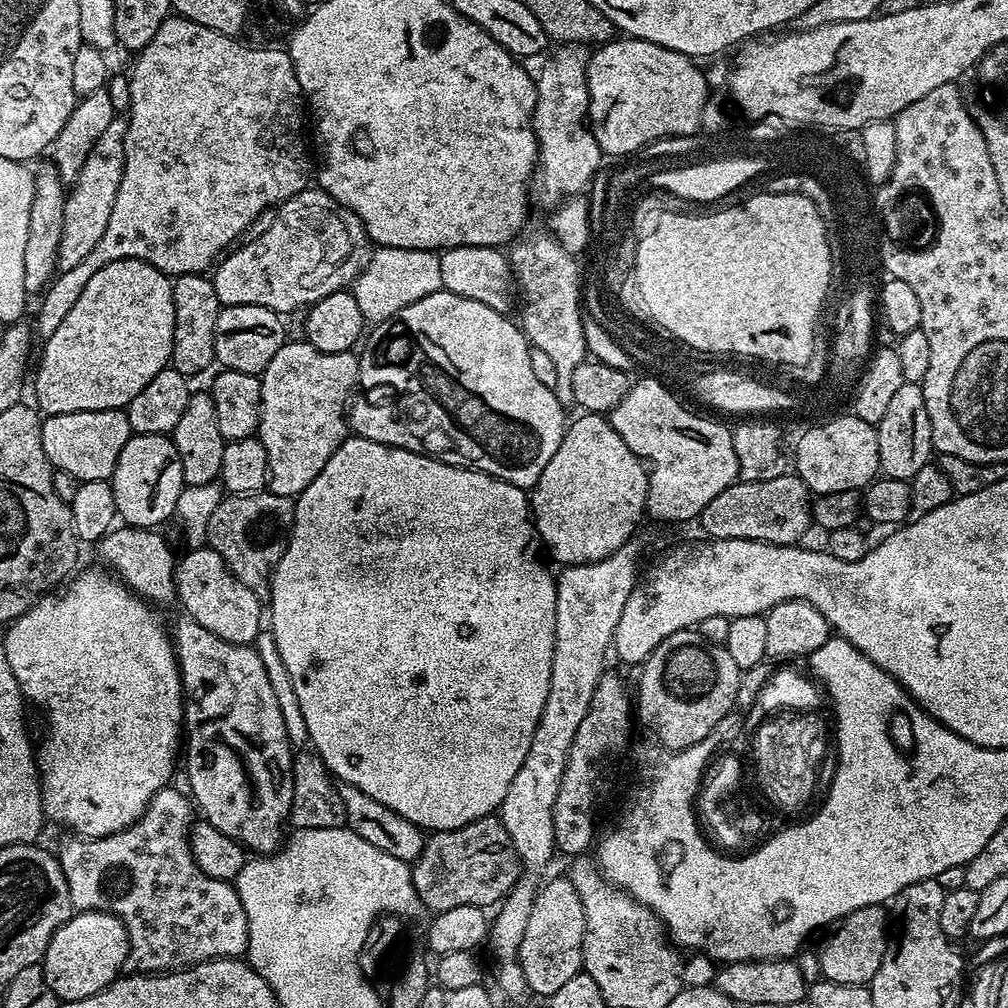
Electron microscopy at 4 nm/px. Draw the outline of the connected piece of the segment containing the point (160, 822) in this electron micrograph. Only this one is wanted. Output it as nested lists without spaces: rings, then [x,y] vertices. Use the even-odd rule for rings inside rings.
[[[175,786],[158,790],[144,813],[126,830],[109,836],[64,840],[60,844],[60,852],[58,851],[73,909],[76,912],[108,912],[117,916],[126,926],[126,968],[132,974],[163,974],[190,968],[193,964],[201,964],[207,960],[240,958],[248,951],[246,910],[242,910],[242,898],[238,898],[235,883],[210,878],[210,874],[203,872],[198,862],[194,862],[190,846],[194,804],[181,792]]]

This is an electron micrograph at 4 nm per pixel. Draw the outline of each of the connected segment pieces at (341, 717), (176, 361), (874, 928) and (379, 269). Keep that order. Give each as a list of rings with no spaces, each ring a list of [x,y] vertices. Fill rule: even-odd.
[[[352,434],[340,443],[330,462],[326,462],[322,474],[318,474],[318,478],[314,478],[314,482],[306,486],[301,496],[295,497],[294,503],[296,519],[292,521],[288,545],[270,577],[270,593],[272,592],[270,627],[274,634],[274,642],[278,642],[278,651],[282,653],[282,662],[290,673],[290,682],[294,682],[294,695],[298,697],[302,718],[306,718],[306,730],[311,747],[320,755],[322,762],[337,781],[358,786],[362,794],[370,794],[370,798],[382,802],[382,806],[390,806],[390,810],[402,814],[402,818],[414,822],[421,830],[427,830],[429,833],[454,830],[475,820],[481,820],[483,816],[493,815],[506,798],[506,790],[510,790],[510,782],[514,782],[514,774],[518,774],[522,762],[526,762],[526,750],[530,750],[530,742],[534,738],[538,718],[542,718],[542,706],[546,706],[546,694],[550,694],[550,678],[556,645],[556,582],[553,573],[548,573],[548,568],[544,565],[542,544],[537,537],[536,526],[532,522],[529,493],[510,482],[488,476],[485,472],[475,472],[473,468],[459,468],[436,460],[433,456],[424,456],[421,452],[391,448]]]
[[[188,272],[172,280],[174,294],[174,346],[170,366],[182,375],[195,378],[199,372],[213,367],[214,326],[218,326],[218,314],[222,307],[211,279],[199,272]]]
[[[885,905],[862,906],[840,917],[832,930],[820,944],[819,975],[830,982],[871,985],[874,974],[878,974],[878,966],[882,966],[884,951],[890,943],[890,916]]]
[[[377,247],[369,255],[368,264],[350,285],[352,297],[358,302],[365,321],[385,320],[398,314],[398,310],[406,310],[406,306],[418,302],[418,298],[441,291],[443,282],[439,262],[439,255],[432,250]]]

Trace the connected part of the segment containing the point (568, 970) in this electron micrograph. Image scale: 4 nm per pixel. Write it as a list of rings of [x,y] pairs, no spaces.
[[[567,875],[556,876],[548,885],[536,893],[530,922],[526,922],[526,934],[522,934],[520,943],[520,965],[522,974],[528,983],[527,991],[537,992],[541,998],[547,998],[559,990],[568,979],[574,978],[584,967],[584,931],[586,914],[582,910],[582,898],[574,890]]]

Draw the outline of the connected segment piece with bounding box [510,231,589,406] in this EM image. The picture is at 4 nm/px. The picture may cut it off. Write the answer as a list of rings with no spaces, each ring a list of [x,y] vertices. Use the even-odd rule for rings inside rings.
[[[532,232],[521,235],[511,245],[510,263],[515,287],[524,295],[524,309],[520,312],[519,327],[531,347],[543,350],[558,370],[554,389],[561,404],[573,403],[571,375],[589,355],[583,337],[582,289],[577,266],[570,252],[566,251],[555,235]],[[529,235],[529,236],[528,236]],[[548,235],[548,236],[547,236]],[[512,251],[512,252],[511,252]]]

